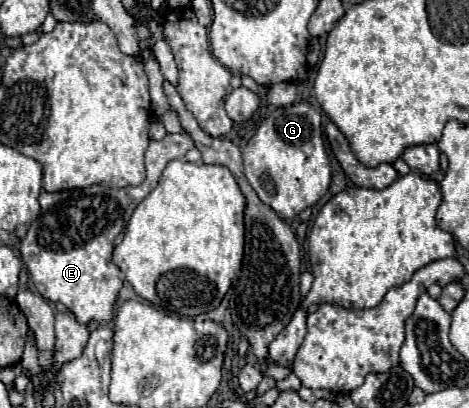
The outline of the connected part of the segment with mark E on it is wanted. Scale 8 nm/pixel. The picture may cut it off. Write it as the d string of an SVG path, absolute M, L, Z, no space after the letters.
M166 134L162 140L152 140L146 150L146 180L140 186L134 188L106 188L106 186L88 186L88 188L76 188L76 190L64 190L64 192L42 192L40 194L40 214L28 228L28 234L24 236L20 244L22 260L28 268L28 274L36 286L36 290L50 302L62 302L70 312L74 312L76 320L82 324L88 324L90 320L108 322L112 320L114 302L118 296L118 290L122 288L122 272L112 262L112 250L116 246L118 236L124 232L134 208L152 192L158 184L158 178L164 170L164 166L174 158L184 158L184 154L194 146L188 134Z

